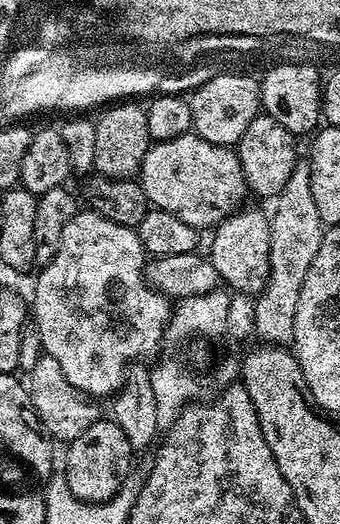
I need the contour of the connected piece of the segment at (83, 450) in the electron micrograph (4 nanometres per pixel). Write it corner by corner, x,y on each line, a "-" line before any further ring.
101,419
97,423
93,423
93,427
89,427
89,431
85,431
82,435
77,435
77,439
73,439
66,446
66,449
67,470
65,470
65,476
67,486
78,501
100,505
101,502
111,501
114,497
118,497
124,492
122,490
123,484
126,483
127,476
131,473
133,450
129,439
125,439
125,431
121,431
121,427
115,420

